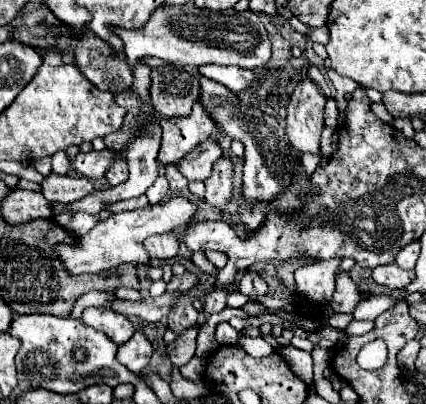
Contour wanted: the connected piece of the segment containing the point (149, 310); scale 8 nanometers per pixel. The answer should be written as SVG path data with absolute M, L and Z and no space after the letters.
M166 292L166 294L158 296L158 298L146 296L146 298L138 300L138 302L114 298L114 300L108 302L108 308L114 310L116 314L126 316L126 318L138 316L138 318L142 318L142 320L146 320L146 322L160 322L160 320L168 314L168 310L172 308L172 304L174 304L174 300L176 300L178 296L180 296L180 294L176 294L176 292L174 292L174 294L168 294L168 292Z

